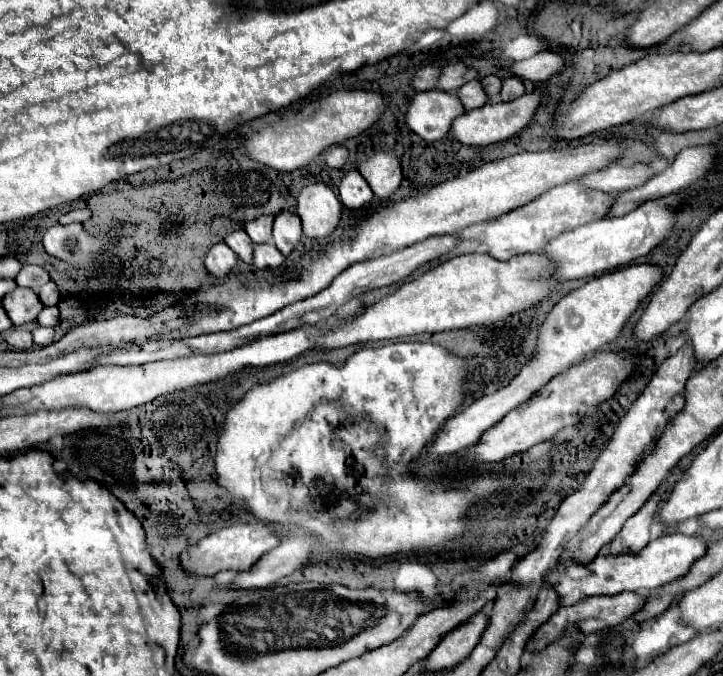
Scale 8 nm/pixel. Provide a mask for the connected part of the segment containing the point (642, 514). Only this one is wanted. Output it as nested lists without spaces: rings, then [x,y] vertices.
[[[655,491],[645,505],[625,521],[623,529],[611,543],[611,553],[627,553],[627,551],[639,551],[649,543],[649,525],[655,519],[655,513],[659,509],[661,493]]]

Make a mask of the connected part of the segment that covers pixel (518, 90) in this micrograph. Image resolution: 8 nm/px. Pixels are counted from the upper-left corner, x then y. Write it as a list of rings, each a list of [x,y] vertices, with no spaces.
[[[513,75],[513,77],[507,77],[507,79],[503,81],[503,89],[501,89],[499,97],[501,97],[501,101],[513,101],[513,99],[521,97],[523,93],[525,93],[523,81]]]

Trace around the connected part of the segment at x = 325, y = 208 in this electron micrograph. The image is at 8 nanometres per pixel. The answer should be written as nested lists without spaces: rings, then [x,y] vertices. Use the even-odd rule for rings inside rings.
[[[325,183],[307,185],[299,193],[297,215],[309,239],[327,239],[339,225],[341,211],[339,197]]]

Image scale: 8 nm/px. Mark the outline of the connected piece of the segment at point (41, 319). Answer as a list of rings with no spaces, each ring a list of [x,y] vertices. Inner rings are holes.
[[[45,307],[39,317],[37,317],[37,323],[39,325],[45,325],[45,327],[55,327],[59,323],[59,309],[57,307]]]

